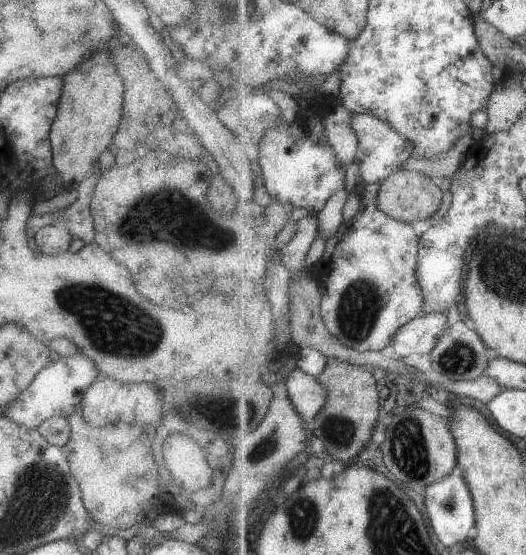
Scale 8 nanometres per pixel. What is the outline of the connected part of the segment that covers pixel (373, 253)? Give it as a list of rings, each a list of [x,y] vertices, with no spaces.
[[[365,182],[361,189],[361,213],[355,214],[351,219],[345,219],[339,231],[329,237],[330,252],[319,261],[313,271],[321,290],[322,320],[343,345],[358,352],[379,352],[385,349],[406,323],[425,314],[425,297],[417,279],[420,237],[410,223],[380,211],[378,192],[381,186],[381,182]]]

